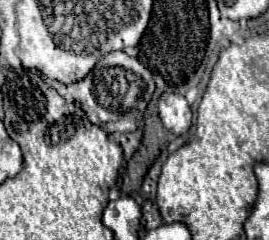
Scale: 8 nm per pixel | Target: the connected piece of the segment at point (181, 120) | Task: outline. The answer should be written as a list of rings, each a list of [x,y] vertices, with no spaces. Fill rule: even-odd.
[[[162,94],[158,100],[158,114],[164,126],[174,134],[186,132],[192,124],[192,112],[182,94]]]

